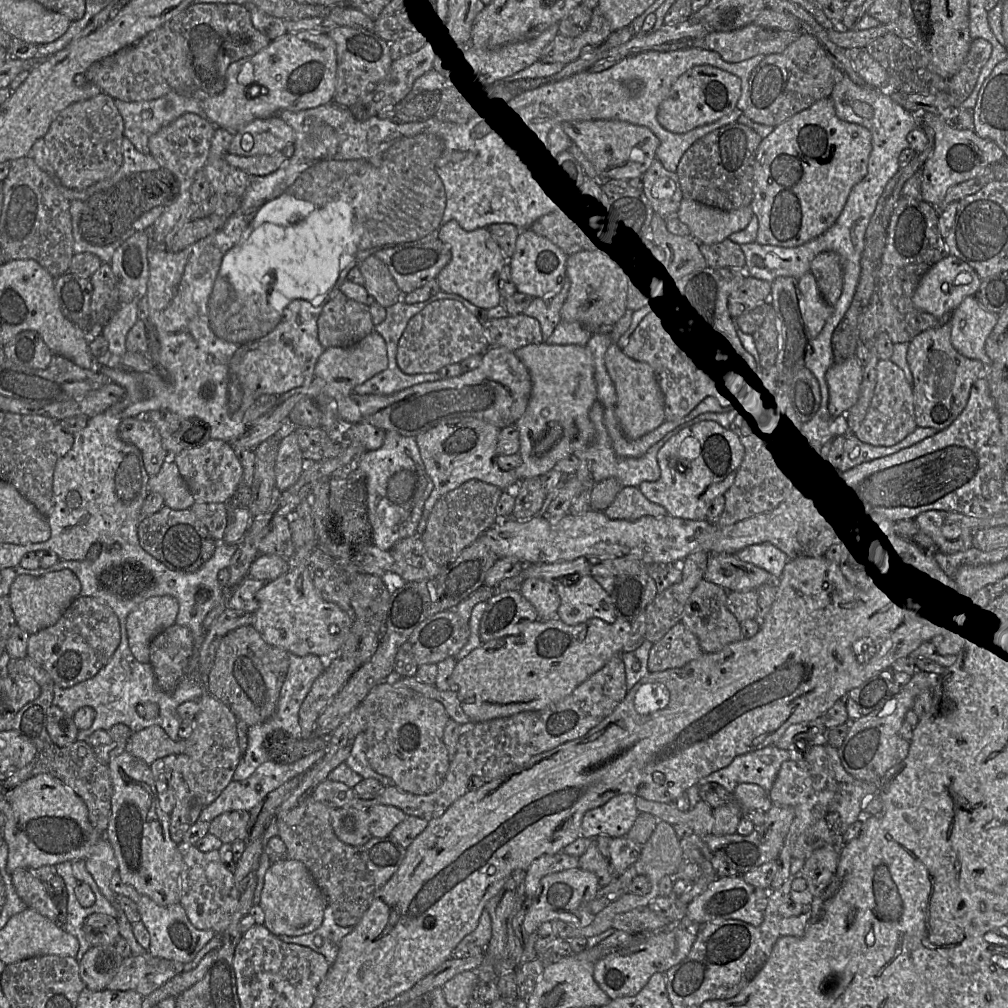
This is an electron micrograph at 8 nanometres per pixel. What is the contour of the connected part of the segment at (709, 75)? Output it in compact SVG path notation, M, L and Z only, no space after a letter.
M710 65L695 66L673 83L658 106L656 118L665 130L674 134L686 133L730 114L740 95L741 81L736 75Z

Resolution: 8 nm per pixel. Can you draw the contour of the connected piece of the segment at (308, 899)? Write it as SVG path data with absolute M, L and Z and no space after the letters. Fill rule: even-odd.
M293 859L272 863L264 877L259 906L264 912L264 926L274 935L300 936L316 930L323 921L327 901L306 866Z

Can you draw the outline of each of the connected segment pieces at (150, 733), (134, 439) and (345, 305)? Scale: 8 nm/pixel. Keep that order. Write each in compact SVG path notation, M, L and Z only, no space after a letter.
M152 725L132 733L127 740L126 751L150 765L170 754L185 753L186 740L172 740L159 725Z
M130 417L121 421L119 437L139 448L144 466L150 476L156 475L169 456L158 429L143 417Z
M337 291L325 304L318 318L318 339L325 349L353 346L374 329L370 306L348 298L341 291Z

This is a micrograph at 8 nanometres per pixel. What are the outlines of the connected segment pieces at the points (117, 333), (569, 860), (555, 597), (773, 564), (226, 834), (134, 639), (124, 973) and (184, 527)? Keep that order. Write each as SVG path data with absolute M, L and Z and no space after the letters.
M120 303L111 319L102 327L101 335L108 341L108 351L112 355L123 356L126 349L126 336L140 319L140 303Z
M563 851L556 854L542 855L535 859L526 870L524 879L527 900L533 899L539 889L541 879L549 874L577 868L579 857L571 856Z
M529 578L521 584L518 591L534 606L538 620L547 621L556 618L560 597L551 582Z
M769 542L747 546L735 554L739 559L758 566L777 578L780 578L790 559L786 553Z
M235 810L225 812L209 822L208 832L216 836L222 843L231 844L236 839L247 842L248 821L248 811Z
M169 595L150 597L127 617L126 627L130 650L141 663L150 661L150 644L162 631L175 624L178 601Z
M131 956L125 958L107 989L134 990L148 996L177 974L183 972L184 964L154 956Z
M166 505L156 513L141 519L138 538L141 547L168 568L190 573L197 571L212 557L217 544L190 508L173 510Z

